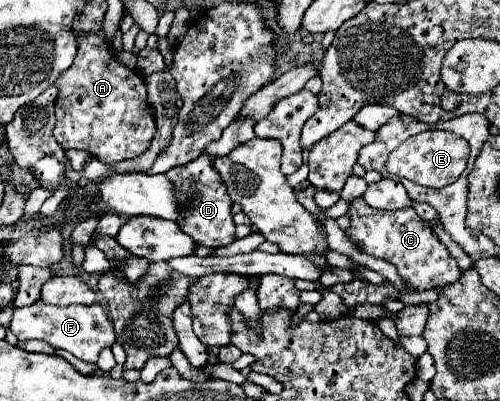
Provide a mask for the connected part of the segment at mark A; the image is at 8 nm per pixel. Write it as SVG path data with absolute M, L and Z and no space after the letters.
M99 33L81 35L75 61L67 71L59 75L55 87L59 89L59 95L55 99L57 123L53 135L63 149L83 149L89 155L101 159L103 163L117 163L123 159L133 159L149 147L155 135L155 119L153 119L153 109L147 103L145 79L135 69L129 69L117 61L115 53L111 51L103 35Z

